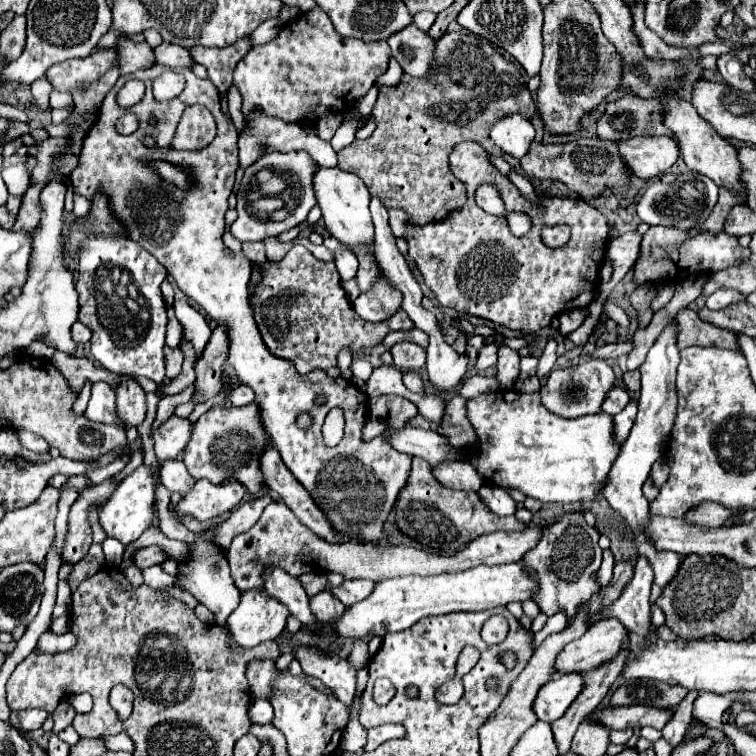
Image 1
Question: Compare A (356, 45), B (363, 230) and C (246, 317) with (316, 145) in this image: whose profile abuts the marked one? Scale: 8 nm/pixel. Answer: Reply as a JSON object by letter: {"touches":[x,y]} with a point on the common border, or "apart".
{"A":{"touches":[278,119]},"B":{"touches":[327,167]},"C":{"touches":[238,151]}}

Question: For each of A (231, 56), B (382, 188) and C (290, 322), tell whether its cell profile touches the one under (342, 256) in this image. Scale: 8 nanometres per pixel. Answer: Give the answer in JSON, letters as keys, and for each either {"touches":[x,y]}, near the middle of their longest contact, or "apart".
{"A":"apart","B":"apart","C":{"touches":[336,270]}}

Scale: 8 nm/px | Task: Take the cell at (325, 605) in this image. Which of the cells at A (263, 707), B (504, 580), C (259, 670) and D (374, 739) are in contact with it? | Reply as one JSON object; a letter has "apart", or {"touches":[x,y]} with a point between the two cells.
{"A":"apart","B":{"touches":[341,615]},"C":"apart","D":"apart"}

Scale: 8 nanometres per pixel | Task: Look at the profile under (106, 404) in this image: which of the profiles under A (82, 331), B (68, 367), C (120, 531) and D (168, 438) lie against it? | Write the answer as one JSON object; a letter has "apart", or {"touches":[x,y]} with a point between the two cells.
{"A":"apart","B":{"touches":[105,382]},"C":"apart","D":"apart"}

